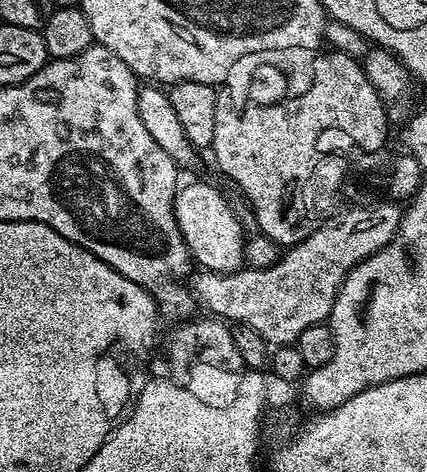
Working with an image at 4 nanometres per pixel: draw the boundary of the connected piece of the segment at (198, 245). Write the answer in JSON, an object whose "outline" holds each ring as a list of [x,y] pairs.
{"outline":[[[184,182],[175,192],[175,220],[191,258],[200,268],[220,273],[238,271],[244,266],[245,234],[227,199],[211,183]]]}

